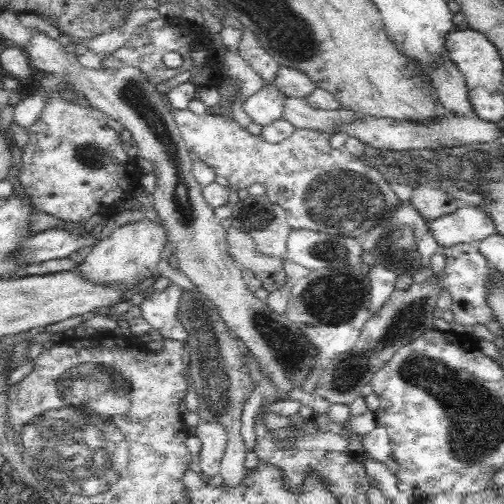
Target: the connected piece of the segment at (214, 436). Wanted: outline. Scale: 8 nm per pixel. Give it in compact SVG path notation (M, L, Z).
M200 422L196 426L196 436L202 442L198 455L201 474L212 478L220 472L220 459L226 442L224 429L214 423Z

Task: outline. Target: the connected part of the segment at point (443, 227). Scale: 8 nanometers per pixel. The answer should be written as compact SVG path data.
M462 205L462 208L432 222L430 229L438 241L438 246L444 249L456 244L475 243L496 233L492 221L473 206Z

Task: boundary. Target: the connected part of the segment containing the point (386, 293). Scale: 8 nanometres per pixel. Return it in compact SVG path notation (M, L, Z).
M377 264L371 266L368 274L371 287L371 295L367 308L369 318L376 316L382 310L386 301L395 290L397 275Z

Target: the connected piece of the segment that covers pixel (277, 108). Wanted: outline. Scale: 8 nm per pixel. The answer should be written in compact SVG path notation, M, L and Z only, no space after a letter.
M272 82L270 86L262 86L258 92L246 98L242 108L250 122L258 126L268 126L281 118L283 98Z

